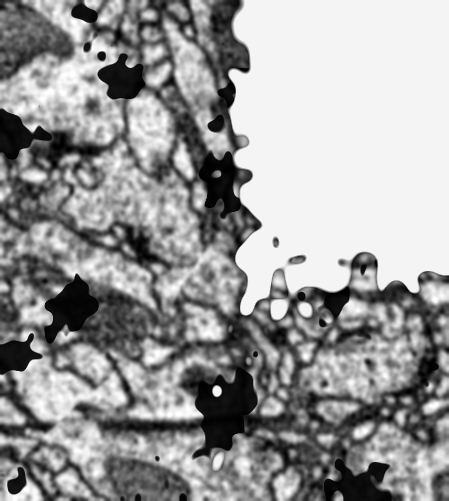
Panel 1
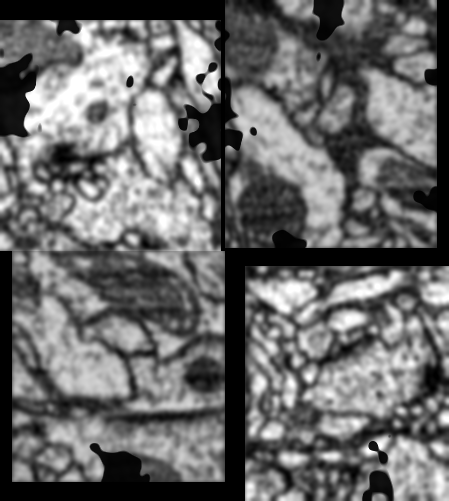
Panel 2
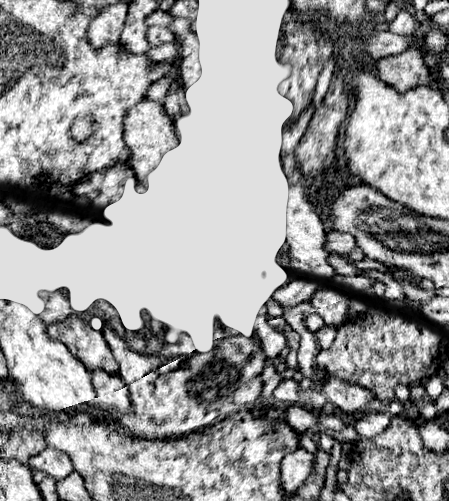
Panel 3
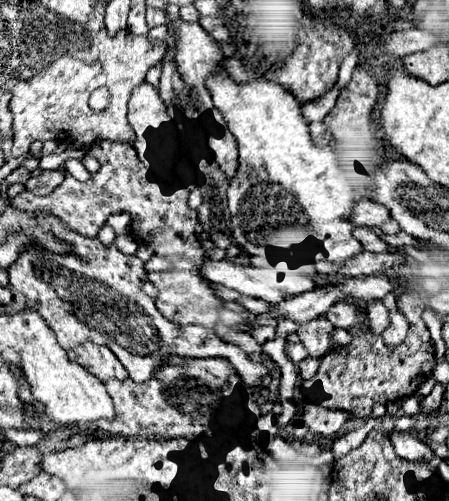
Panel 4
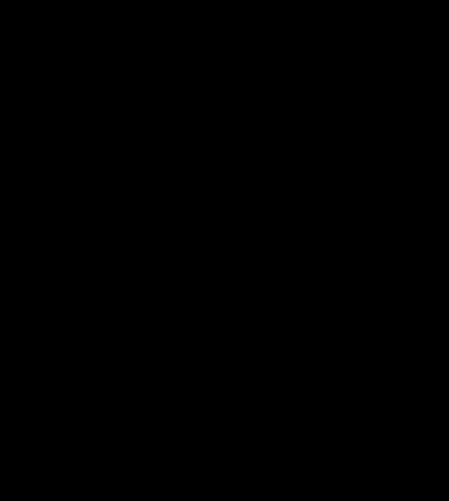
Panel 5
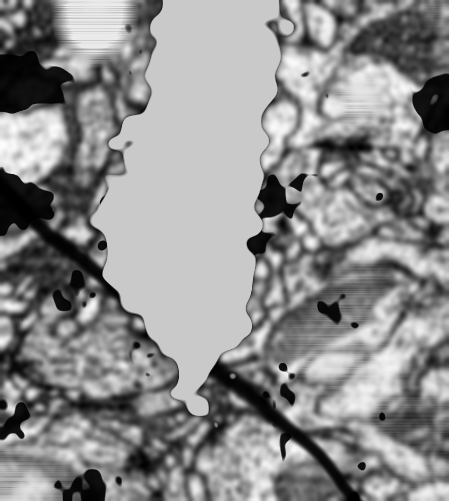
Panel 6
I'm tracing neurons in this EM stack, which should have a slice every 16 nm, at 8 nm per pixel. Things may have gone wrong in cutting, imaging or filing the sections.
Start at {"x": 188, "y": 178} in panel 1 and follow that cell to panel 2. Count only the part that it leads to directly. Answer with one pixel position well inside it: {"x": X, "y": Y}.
{"x": 190, "y": 168}

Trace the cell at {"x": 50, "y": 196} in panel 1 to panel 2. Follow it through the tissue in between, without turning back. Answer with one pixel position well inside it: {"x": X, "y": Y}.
{"x": 52, "y": 211}

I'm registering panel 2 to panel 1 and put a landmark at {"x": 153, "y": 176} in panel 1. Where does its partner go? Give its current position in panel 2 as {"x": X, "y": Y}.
{"x": 160, "y": 180}

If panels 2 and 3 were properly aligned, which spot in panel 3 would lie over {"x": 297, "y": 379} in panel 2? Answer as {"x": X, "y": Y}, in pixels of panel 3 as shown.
{"x": 314, "y": 339}

